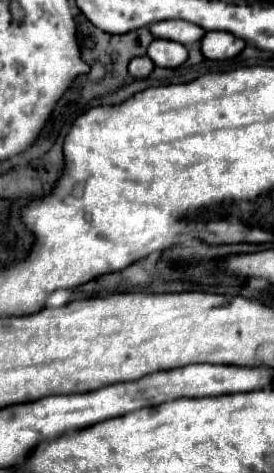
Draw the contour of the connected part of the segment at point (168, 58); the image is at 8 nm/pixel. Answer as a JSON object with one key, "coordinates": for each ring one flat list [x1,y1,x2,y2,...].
{"coordinates":[[154,39,148,47,148,57,158,67,178,67,186,61,188,51,186,47,182,47,182,43,170,39]]}

